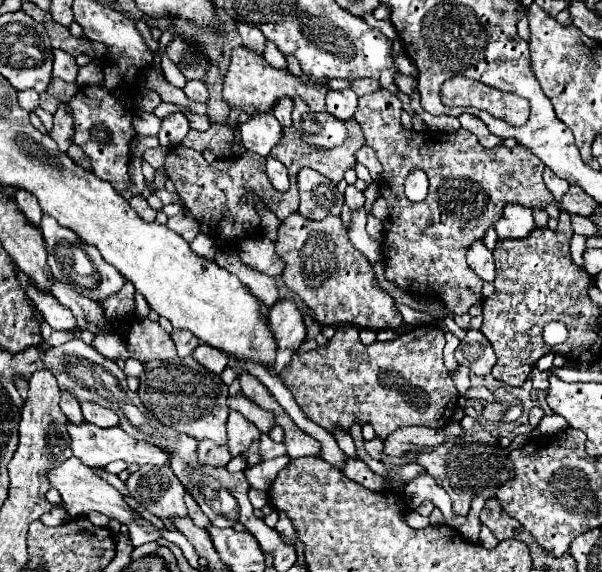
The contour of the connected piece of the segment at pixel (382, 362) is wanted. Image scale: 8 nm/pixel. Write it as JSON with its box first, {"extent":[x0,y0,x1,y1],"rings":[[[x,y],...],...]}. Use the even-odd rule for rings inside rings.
{"extent":[280,325,458,439],"rings":[[[340,325],[326,347],[316,347],[306,353],[296,353],[290,365],[280,373],[280,379],[292,391],[296,403],[302,407],[308,419],[312,419],[314,423],[318,423],[328,431],[332,431],[336,425],[348,431],[350,425],[356,421],[372,423],[380,439],[386,439],[390,433],[406,425],[424,425],[442,429],[454,421],[454,411],[458,403],[456,385],[442,361],[444,345],[446,337],[438,325],[418,325],[402,333],[394,341],[388,343],[376,341],[372,345],[364,345],[358,339],[358,329],[354,325]]]}

